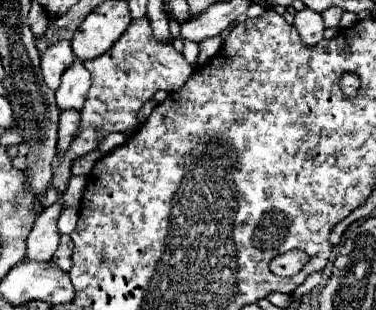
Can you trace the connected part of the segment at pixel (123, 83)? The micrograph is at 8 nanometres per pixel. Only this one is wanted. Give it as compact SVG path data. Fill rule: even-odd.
M147 16L133 20L129 30L125 30L125 34L121 36L121 42L117 42L117 46L113 46L109 54L85 60L83 64L91 74L91 90L85 108L81 110L79 134L73 138L65 154L57 154L53 158L53 178L49 186L55 188L59 194L67 192L67 184L71 180L71 166L75 160L97 150L107 134L133 130L139 124L137 112L147 100L153 98L157 90L179 90L195 70L189 62L185 62L183 54L179 54L171 42L159 42L153 36Z

